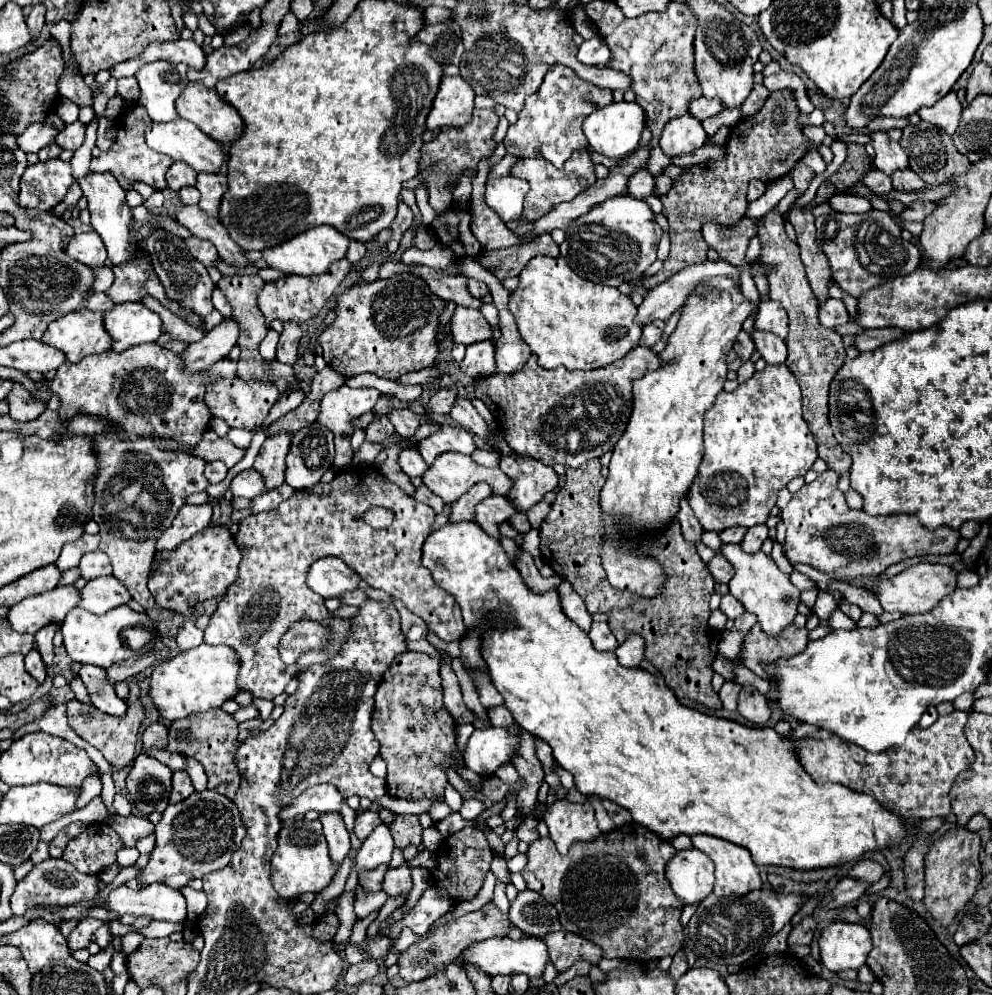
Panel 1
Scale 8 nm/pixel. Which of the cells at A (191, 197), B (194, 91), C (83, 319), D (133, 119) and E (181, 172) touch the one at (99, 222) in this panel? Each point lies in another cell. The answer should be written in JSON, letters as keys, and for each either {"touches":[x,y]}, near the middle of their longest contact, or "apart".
{"A":"apart","B":"apart","C":"apart","D":{"touches":[111,174]},"E":"apart"}

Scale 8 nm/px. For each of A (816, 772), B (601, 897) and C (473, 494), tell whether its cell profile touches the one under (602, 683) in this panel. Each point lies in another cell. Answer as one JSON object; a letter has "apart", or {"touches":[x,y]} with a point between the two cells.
{"A":{"touches":[841,784]},"B":{"touches":[651,831]},"C":{"touches":[460,520]}}

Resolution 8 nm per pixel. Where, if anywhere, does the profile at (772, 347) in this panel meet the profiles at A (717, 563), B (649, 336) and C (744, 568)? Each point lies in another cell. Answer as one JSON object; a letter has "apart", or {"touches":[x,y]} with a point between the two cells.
{"A":"apart","B":"apart","C":"apart"}

